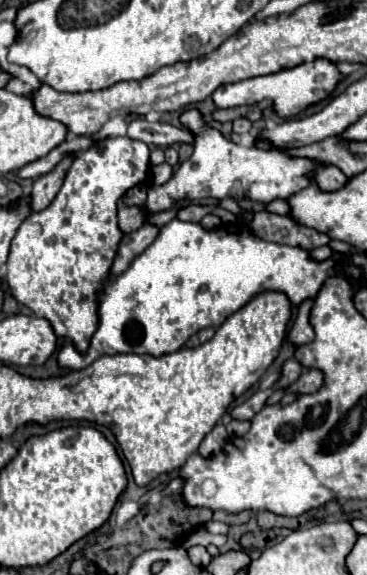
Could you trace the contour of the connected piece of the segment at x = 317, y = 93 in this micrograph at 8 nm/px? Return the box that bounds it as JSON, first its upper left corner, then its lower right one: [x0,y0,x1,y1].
[213,60,343,118]

